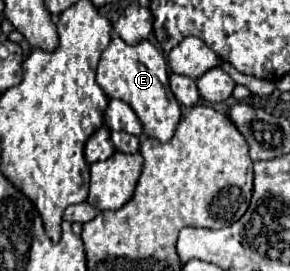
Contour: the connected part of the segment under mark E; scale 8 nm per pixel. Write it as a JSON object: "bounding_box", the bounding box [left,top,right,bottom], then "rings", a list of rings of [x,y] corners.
{"bounding_box":[96,37,182,143],"rings":[[[114,37],[108,49],[100,57],[100,63],[96,69],[96,83],[104,89],[108,97],[122,99],[134,109],[148,137],[154,137],[160,143],[166,143],[172,139],[182,111],[180,111],[180,103],[176,101],[168,85],[166,59],[150,41],[128,45],[120,37]]]}

